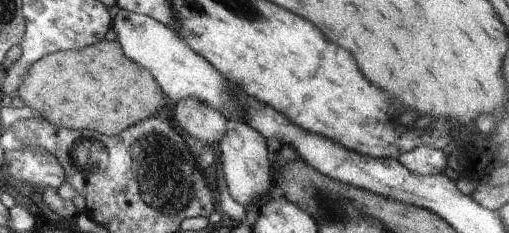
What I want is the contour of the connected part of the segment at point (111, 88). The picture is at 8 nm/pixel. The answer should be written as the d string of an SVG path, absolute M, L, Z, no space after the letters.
M105 38L85 48L59 51L40 58L29 67L16 95L51 124L68 129L91 129L108 137L121 134L157 112L165 113L171 104L153 76L125 58L117 40Z

